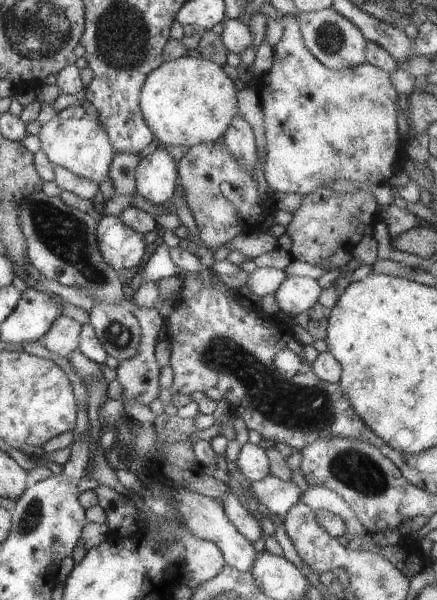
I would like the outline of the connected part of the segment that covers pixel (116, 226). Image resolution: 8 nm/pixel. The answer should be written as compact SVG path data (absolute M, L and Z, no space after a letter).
M104 215L96 230L100 254L111 269L132 268L142 260L146 252L144 234L128 228L120 217Z

